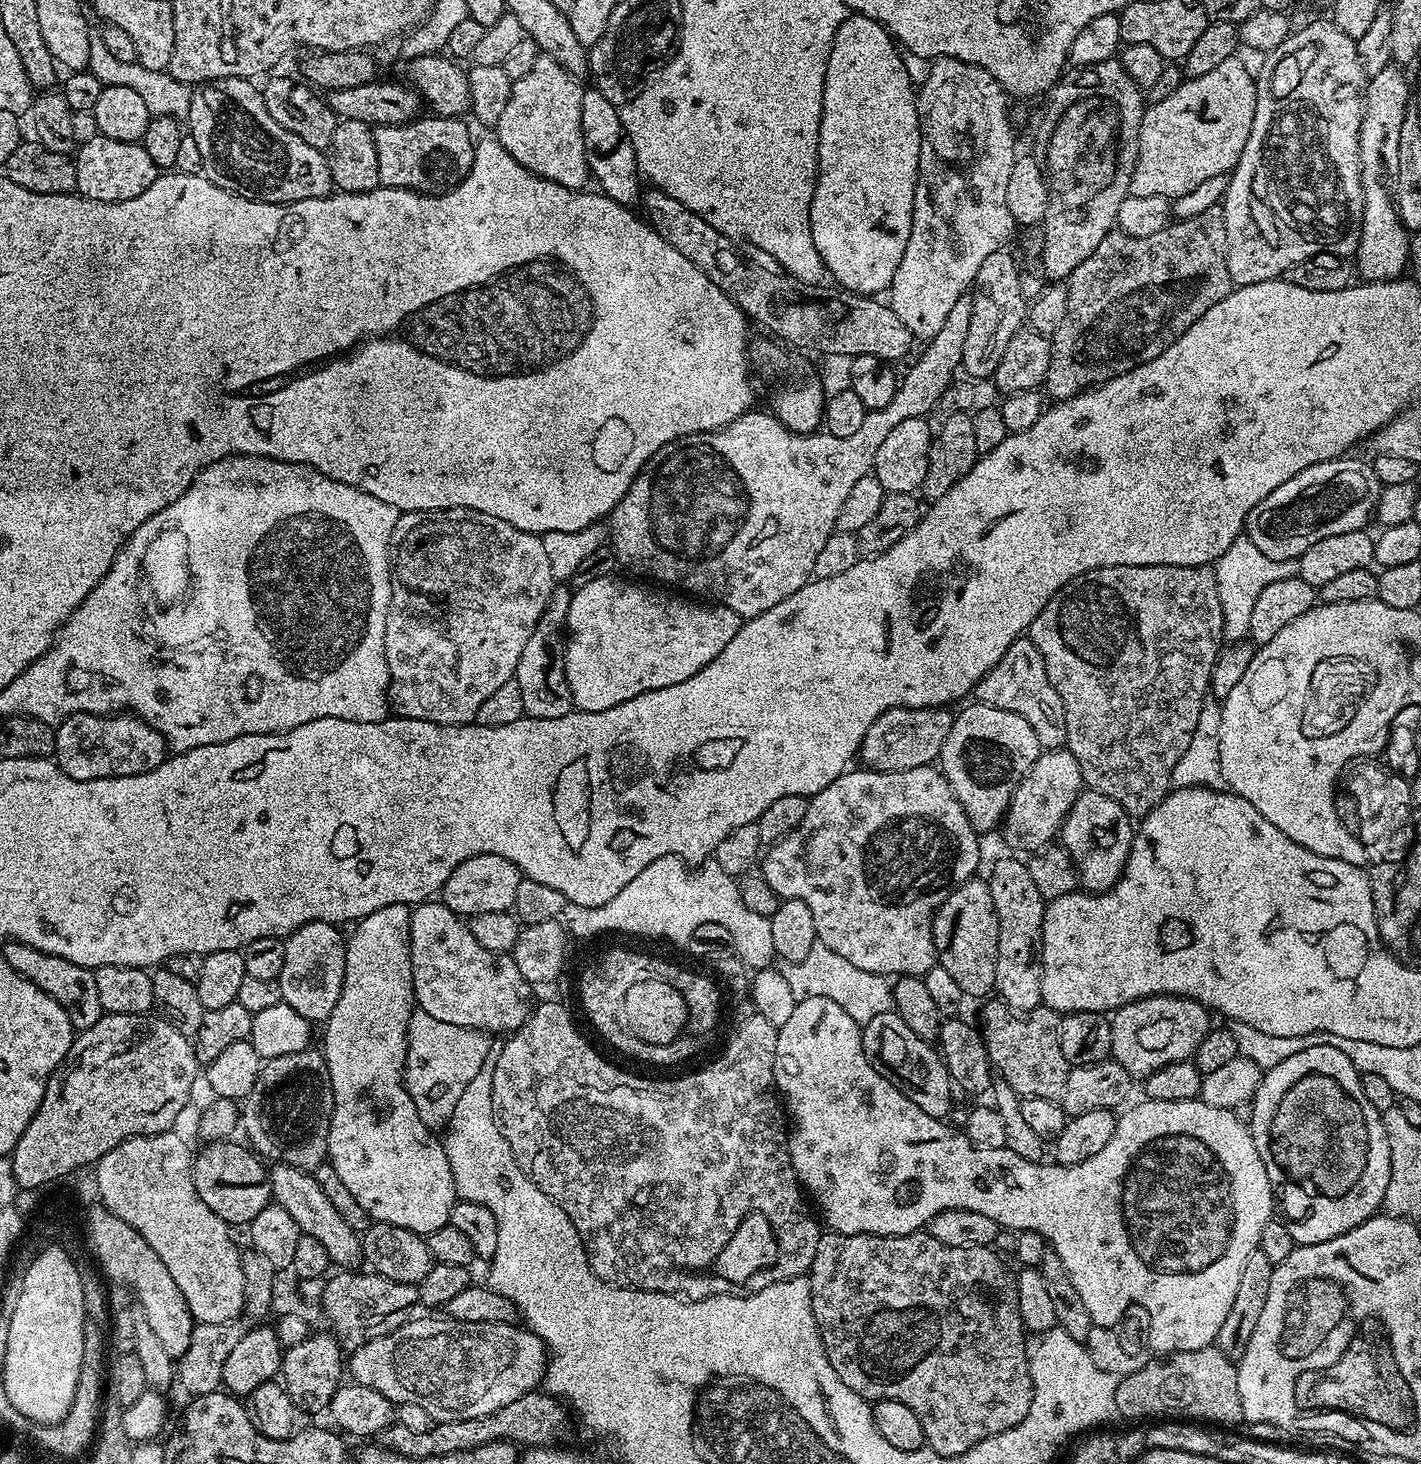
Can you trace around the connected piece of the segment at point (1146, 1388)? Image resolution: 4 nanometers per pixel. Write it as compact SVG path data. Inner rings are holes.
M1209 1346L1169 1352L1160 1359L1164 1360L1149 1359L1140 1372L1117 1379L1116 1410L1121 1417L1132 1420L1128 1422L1144 1422L1151 1418L1156 1422L1203 1422L1205 1425L1245 1423L1236 1364L1226 1358L1220 1348Z

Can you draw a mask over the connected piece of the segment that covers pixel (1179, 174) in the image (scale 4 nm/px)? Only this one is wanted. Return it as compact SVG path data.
M1240 58L1222 62L1201 76L1185 79L1170 98L1148 104L1140 127L1131 195L1147 198L1158 194L1174 201L1182 194L1190 194L1206 178L1228 176L1238 158L1242 158L1246 138L1250 138L1255 105L1256 81Z

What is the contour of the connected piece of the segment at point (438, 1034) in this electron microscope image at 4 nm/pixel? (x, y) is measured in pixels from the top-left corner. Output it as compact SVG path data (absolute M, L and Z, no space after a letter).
M419 1010L413 1011L408 1023L408 1053L404 1063L404 1085L418 1110L418 1118L427 1128L440 1130L447 1125L450 1114L454 1114L454 1106L458 1106L458 1098L462 1098L462 1090L473 1080L478 1070L482 1070L482 1062L493 1051L489 1033L479 1032L477 1028L455 1028L450 1022L438 1022L438 1018L430 1018L430 1014Z

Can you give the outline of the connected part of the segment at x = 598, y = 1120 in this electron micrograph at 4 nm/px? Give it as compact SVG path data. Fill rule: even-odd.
M552 1000L545 1004L537 1003L522 1027L511 1033L505 1039L508 1041L501 1046L500 1052L498 1048L495 1053L492 1101L496 1111L496 1123L499 1124L506 1142L510 1142L510 1150L514 1150L514 1158L526 1178L530 1178L534 1186L542 1190L542 1194L558 1202L570 1222L574 1222L574 1230L578 1230L584 1243L588 1264L594 1274L598 1274L598 1278L602 1278L607 1284L616 1284L619 1288L637 1288L643 1292L679 1294L689 1300L705 1300L707 1296L747 1296L750 1292L761 1292L766 1286L774 1286L774 1282L805 1275L811 1269L822 1228L813 1209L806 1203L805 1193L792 1169L792 1159L788 1153L789 1129L786 1127L786 1112L774 1087L774 1050L778 1046L778 1030L770 1022L766 1022L766 1018L755 1014L749 1016L749 1020L729 1038L724 1053L713 1064L708 1064L689 1076L680 1076L677 1080L647 1080L644 1076L635 1076L632 1072L615 1068L588 1045L587 1038L576 1029L571 1014ZM751 1212L760 1212L760 1236L752 1240L753 1253L729 1252L740 1223Z

